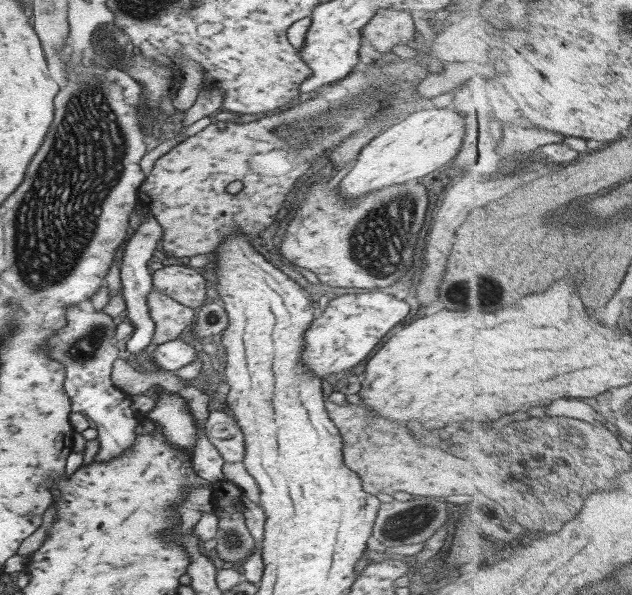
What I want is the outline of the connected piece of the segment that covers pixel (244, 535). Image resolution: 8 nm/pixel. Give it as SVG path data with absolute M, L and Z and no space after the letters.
M233 512L217 521L214 539L217 558L230 564L238 561L242 564L254 550L255 542L239 512Z

